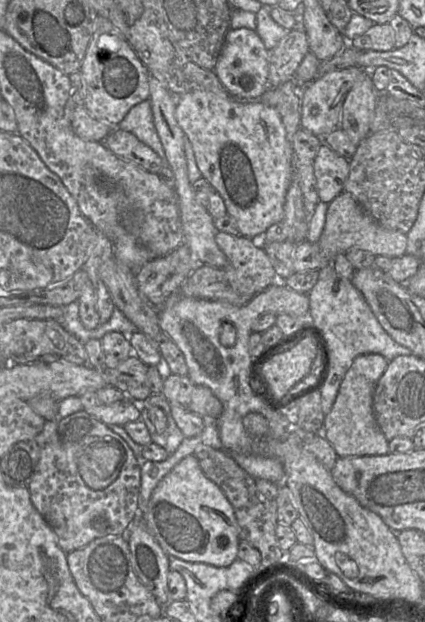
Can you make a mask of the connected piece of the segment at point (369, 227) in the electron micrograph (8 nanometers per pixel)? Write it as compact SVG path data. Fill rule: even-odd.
M342 192L332 202L326 204L325 226L316 243L304 241L293 250L293 267L295 273L320 270L328 260L337 255L345 254L349 249L357 248L376 256L386 256L391 259L407 253L407 235L401 231L391 230L381 226L374 220L347 192Z

